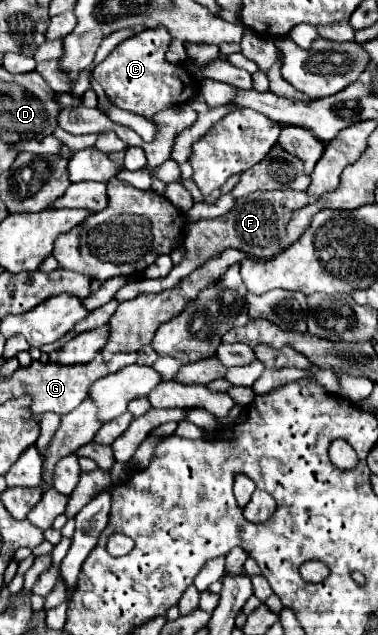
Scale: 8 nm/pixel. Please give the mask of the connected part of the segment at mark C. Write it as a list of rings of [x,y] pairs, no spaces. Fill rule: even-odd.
[[[164,28],[144,30],[136,36],[124,40],[114,48],[114,52],[94,68],[94,80],[102,86],[104,94],[118,108],[130,110],[144,118],[152,118],[156,112],[188,102],[196,90],[196,78],[188,76],[186,68],[180,64],[170,64],[164,54],[170,46],[172,38]],[[184,78],[184,80],[182,80]]]

